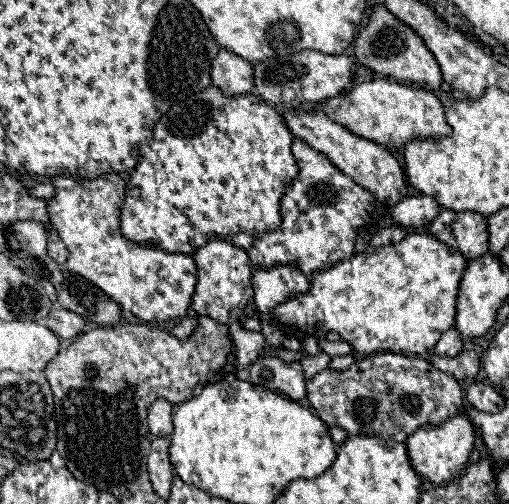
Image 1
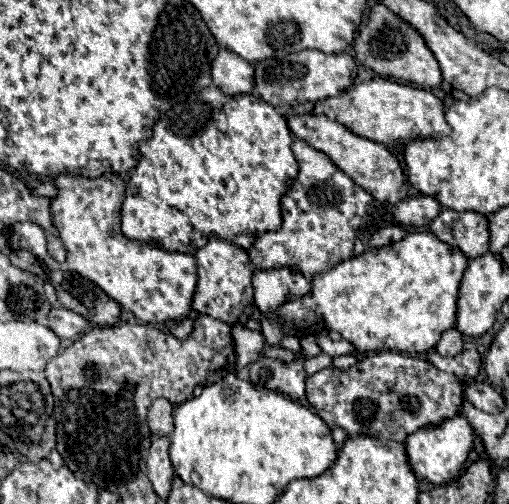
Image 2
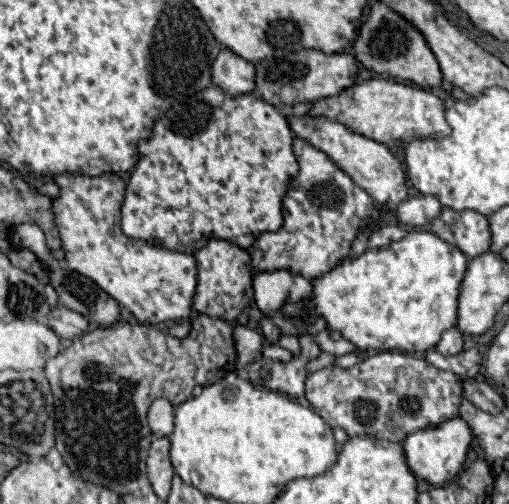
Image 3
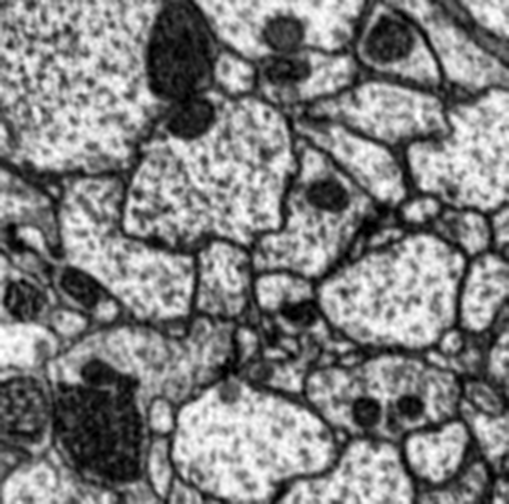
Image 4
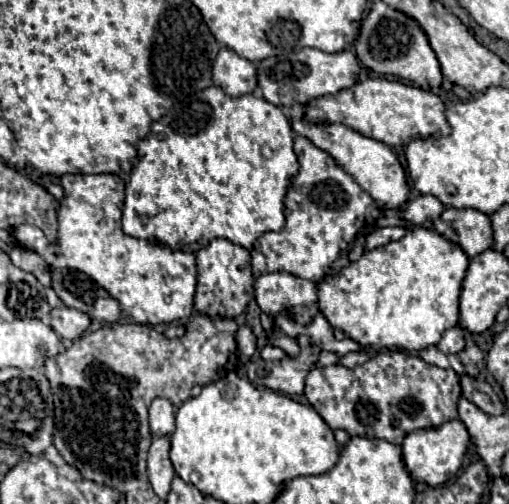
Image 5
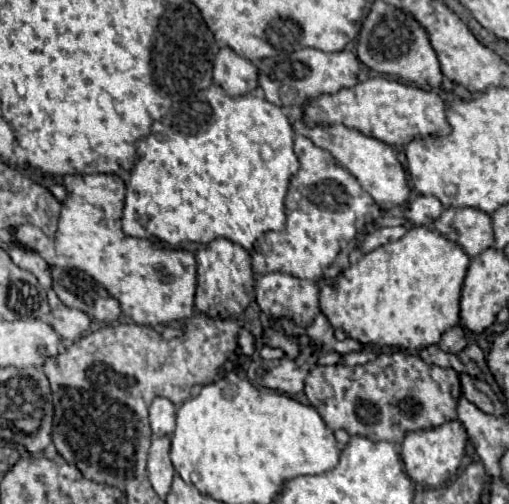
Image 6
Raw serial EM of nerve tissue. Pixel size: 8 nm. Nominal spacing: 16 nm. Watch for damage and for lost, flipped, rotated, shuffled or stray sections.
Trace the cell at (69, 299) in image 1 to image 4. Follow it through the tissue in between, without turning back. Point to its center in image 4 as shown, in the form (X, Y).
(75, 290)

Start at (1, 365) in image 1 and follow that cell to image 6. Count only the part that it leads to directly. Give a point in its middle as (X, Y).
(21, 344)

